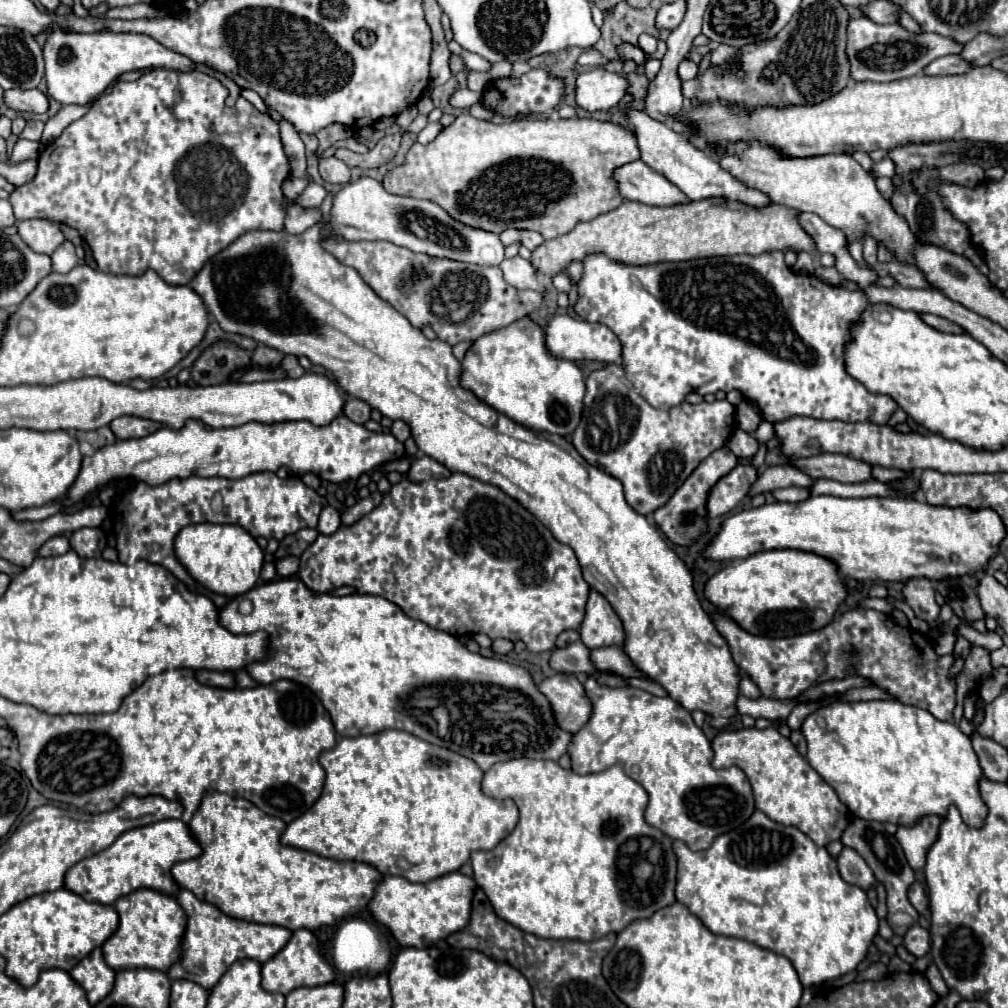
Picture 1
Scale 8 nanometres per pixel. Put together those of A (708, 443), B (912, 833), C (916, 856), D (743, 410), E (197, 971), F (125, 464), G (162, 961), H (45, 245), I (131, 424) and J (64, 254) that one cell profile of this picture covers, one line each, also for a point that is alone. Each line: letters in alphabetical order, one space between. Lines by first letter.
A
B C
D
E
F
G
H
I
J

